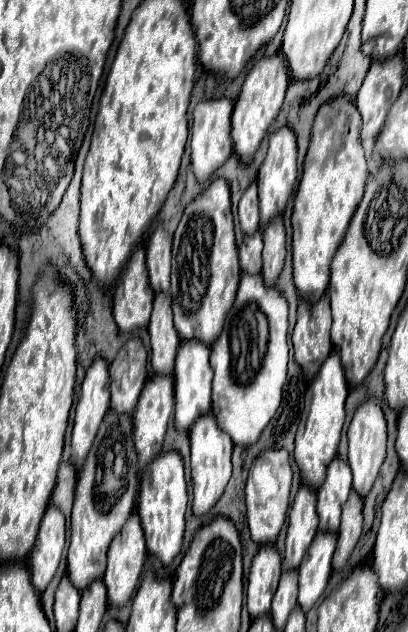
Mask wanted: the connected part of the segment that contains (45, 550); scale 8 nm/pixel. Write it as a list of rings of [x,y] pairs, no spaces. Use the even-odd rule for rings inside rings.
[[[53,504],[45,510],[45,516],[39,526],[39,534],[35,540],[35,546],[31,550],[31,582],[35,590],[43,592],[47,584],[51,582],[59,558],[65,546],[65,518],[61,510]]]

